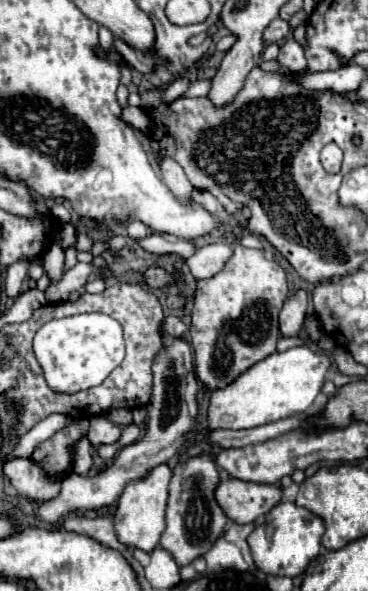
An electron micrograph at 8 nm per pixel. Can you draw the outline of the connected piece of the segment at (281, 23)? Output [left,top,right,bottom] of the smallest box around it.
[264,18,290,42]

